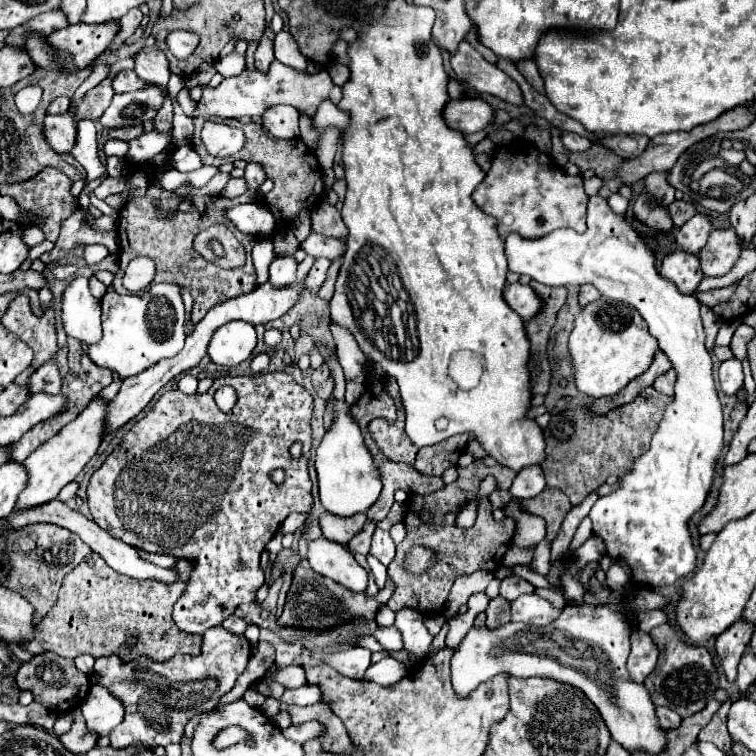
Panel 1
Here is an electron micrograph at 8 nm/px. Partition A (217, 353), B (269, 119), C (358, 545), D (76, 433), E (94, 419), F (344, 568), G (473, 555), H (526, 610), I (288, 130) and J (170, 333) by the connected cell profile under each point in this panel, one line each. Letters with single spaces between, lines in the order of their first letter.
A
B I
C
D E
F
G
H
J

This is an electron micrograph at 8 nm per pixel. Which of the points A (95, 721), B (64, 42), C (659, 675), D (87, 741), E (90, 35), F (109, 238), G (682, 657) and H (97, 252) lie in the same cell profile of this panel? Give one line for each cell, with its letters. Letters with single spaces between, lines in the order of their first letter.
A
B E
C G
D
F
H

